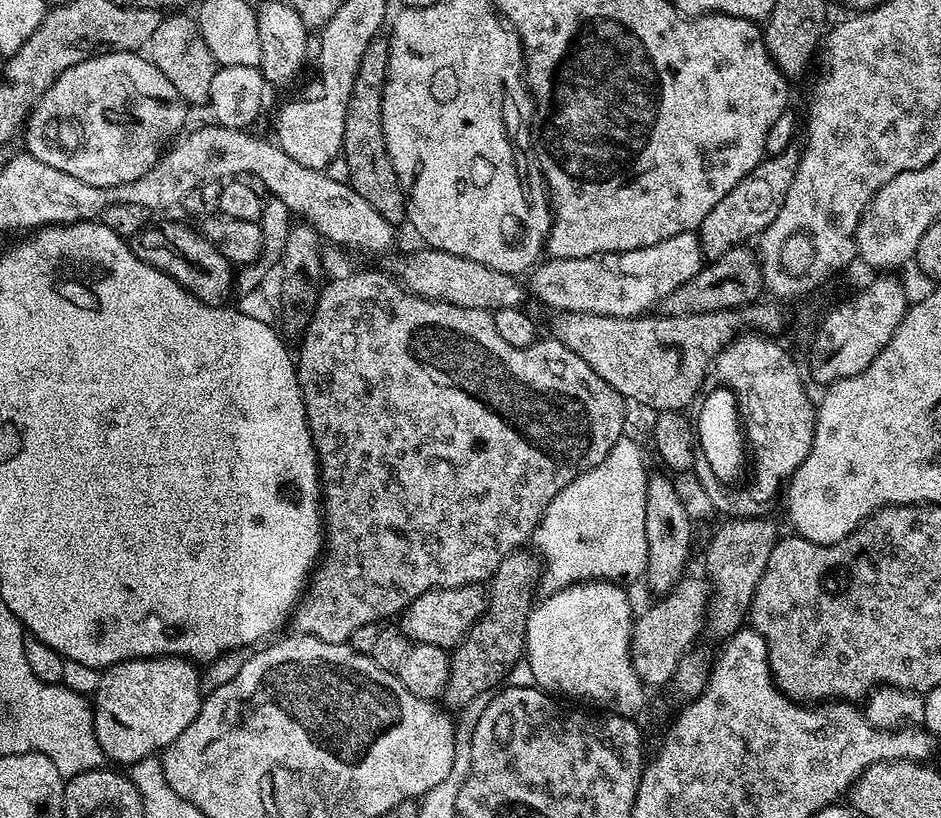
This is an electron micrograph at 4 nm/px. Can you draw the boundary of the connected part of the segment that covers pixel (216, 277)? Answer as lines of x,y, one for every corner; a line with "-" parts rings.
164,220
161,224
156,222
149,223
148,227
134,237
131,241
132,253
138,258
142,258
142,262
146,262
150,266
154,266
158,270
162,270
166,274
170,274
170,278
174,278
174,282
186,289
190,294
194,294
194,298
198,298
207,304
223,305
224,300
232,292
232,272
234,266
216,249
212,243
204,236
203,231
187,228
184,224
179,224
176,220

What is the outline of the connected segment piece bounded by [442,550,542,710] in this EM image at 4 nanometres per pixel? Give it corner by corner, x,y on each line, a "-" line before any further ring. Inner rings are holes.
517,550
502,558
502,563
486,588
487,612
478,618
478,622
474,622
474,626
465,634
464,641
451,649
450,678
442,695
445,709
464,708
483,692
491,693
499,689
511,677
514,666
525,659
526,626
534,607
532,595
536,588
538,592
541,580
542,561
535,551

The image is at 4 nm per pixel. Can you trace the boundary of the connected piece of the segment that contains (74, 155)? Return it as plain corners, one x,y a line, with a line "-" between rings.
107,52
86,58
78,62
78,66
70,66
70,70
63,72
54,86
42,94
36,109
28,117
24,136
28,142
26,152
38,158
38,162
46,162
46,166
55,166
81,182
90,182
90,186
118,186
122,182
142,178
142,174
160,161
162,149
171,145
185,131
184,119
188,112
189,105
184,103
166,74
162,74
162,70
158,70
147,55

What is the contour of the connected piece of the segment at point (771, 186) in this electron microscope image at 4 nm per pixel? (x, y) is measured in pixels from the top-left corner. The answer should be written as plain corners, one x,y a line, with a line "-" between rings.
789,146
781,153
761,160
754,170
750,170
750,174
746,174
746,178
742,178
742,182
738,182
738,186
734,186
734,190
730,190
730,194
726,194
726,198
722,198
722,202
718,202
718,206
714,206
714,210
710,210
710,214
706,214
706,218
702,218
698,235
705,261
716,260
726,254
726,250
755,241
766,230
766,226
778,218
786,190
790,190
794,182
800,153
799,147

